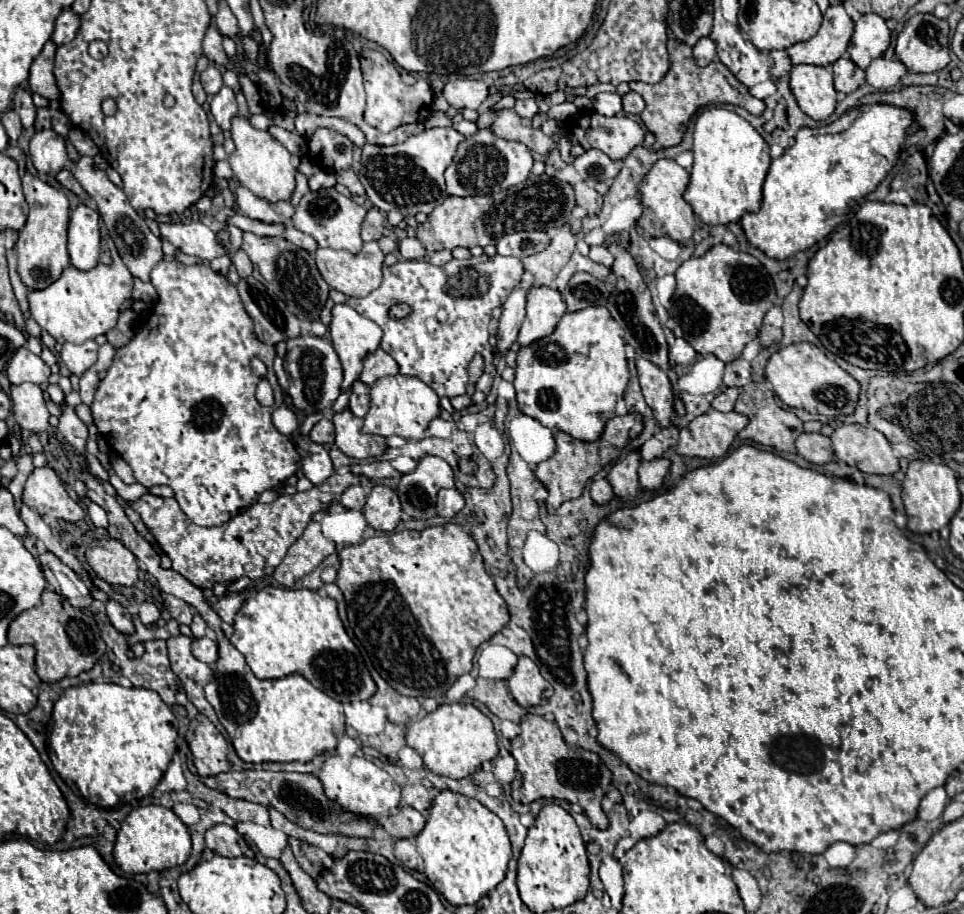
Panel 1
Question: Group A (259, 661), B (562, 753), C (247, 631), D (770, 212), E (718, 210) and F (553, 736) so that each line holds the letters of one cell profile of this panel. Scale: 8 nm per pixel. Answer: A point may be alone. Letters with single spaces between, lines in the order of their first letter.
A C
B F
D
E

